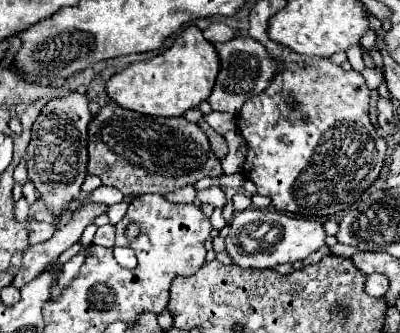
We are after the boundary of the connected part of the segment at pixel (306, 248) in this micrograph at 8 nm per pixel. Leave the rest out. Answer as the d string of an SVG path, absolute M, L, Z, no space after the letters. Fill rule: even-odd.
M246 209L234 215L230 223L230 235L226 237L226 251L240 267L254 269L272 269L278 263L302 261L310 253L318 251L324 245L326 233L320 221L288 217L286 213L272 213L264 209Z

